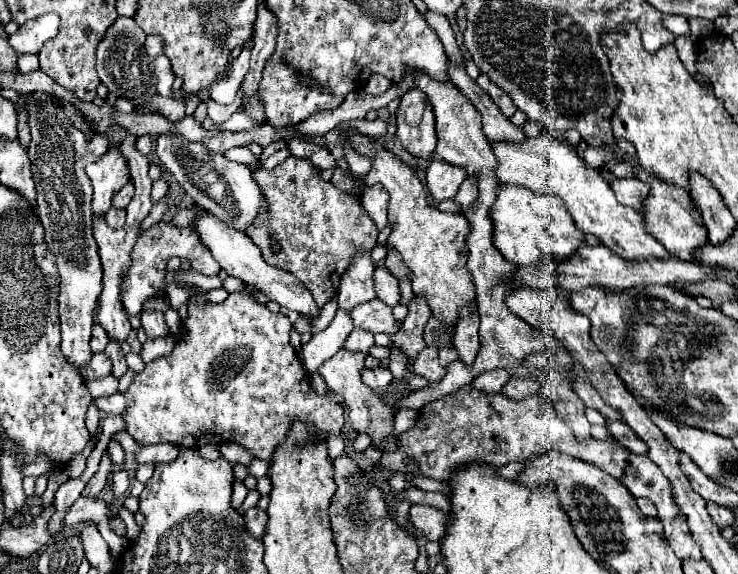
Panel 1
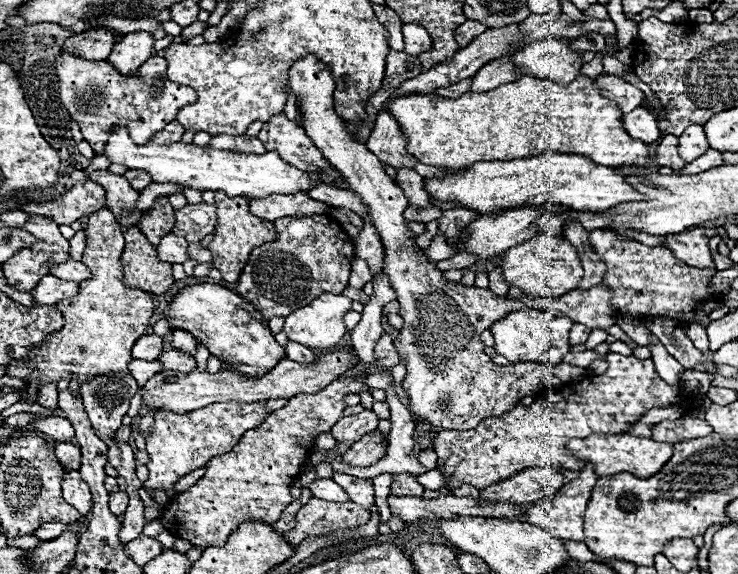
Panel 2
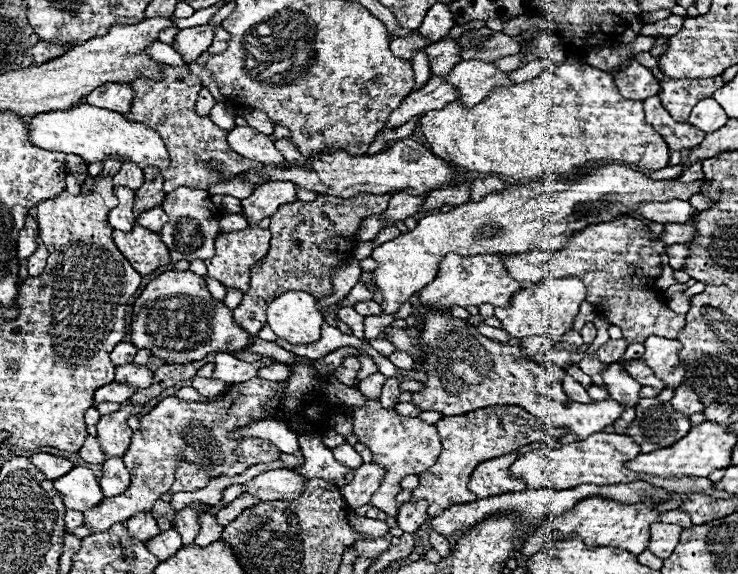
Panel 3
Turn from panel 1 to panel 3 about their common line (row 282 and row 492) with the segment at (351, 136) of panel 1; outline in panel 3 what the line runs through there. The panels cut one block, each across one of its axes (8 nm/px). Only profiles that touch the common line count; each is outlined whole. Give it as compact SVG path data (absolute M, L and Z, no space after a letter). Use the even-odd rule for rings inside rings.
M490 406L464 416L442 418L436 428L442 438L442 454L428 472L418 476L420 484L412 490L414 500L428 500L430 518L442 514L442 510L452 504L476 500L476 494L470 492L466 484L478 464L516 452L520 446L534 442L542 442L546 446L560 446L560 438L568 434L566 430L558 430L558 426L554 426L550 420L534 418L520 406Z

